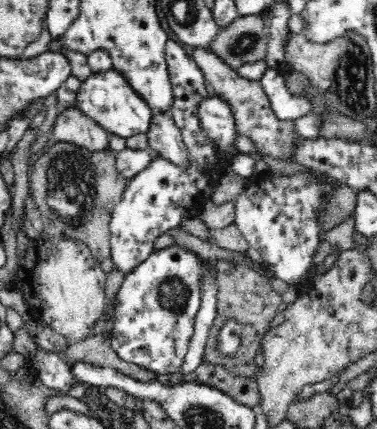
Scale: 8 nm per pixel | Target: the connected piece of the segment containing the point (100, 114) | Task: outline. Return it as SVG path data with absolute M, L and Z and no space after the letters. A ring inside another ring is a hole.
M113 66L108 70L93 73L90 78L86 78L82 82L76 93L76 105L82 107L86 114L90 114L92 118L96 119L96 122L99 122L106 131L120 137L127 138L141 132L146 133L155 116L154 110L128 82L126 75L119 67Z

